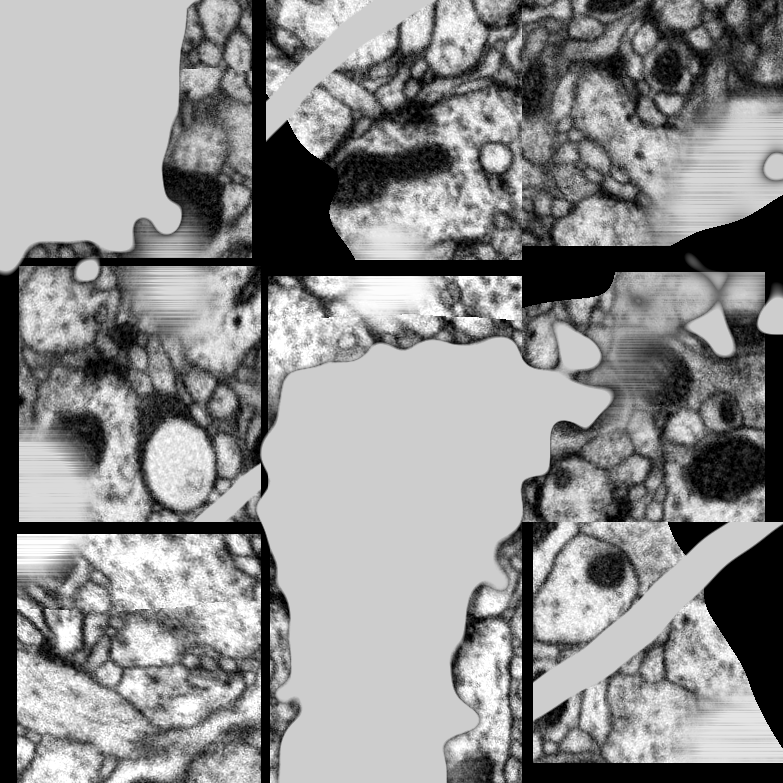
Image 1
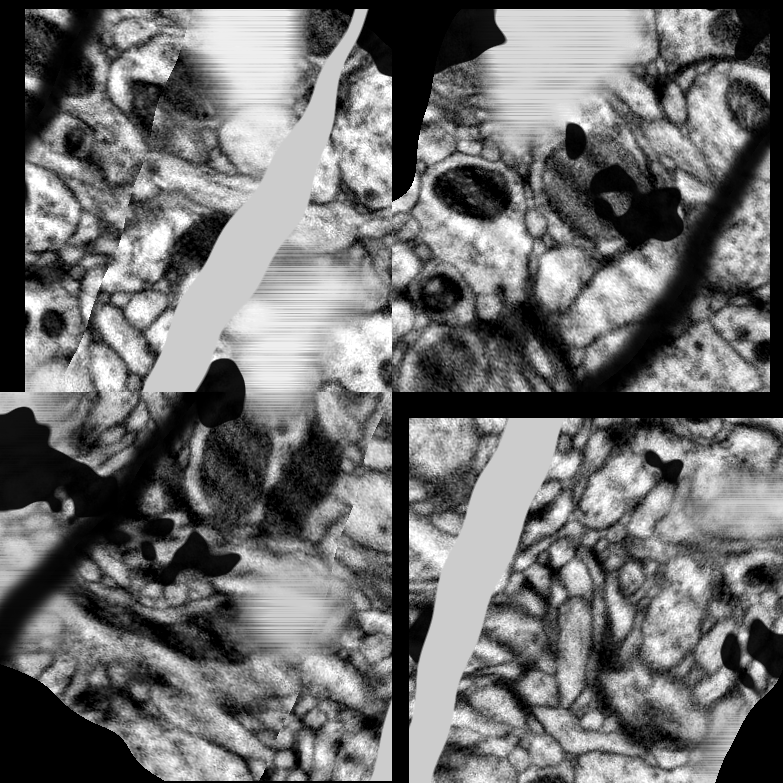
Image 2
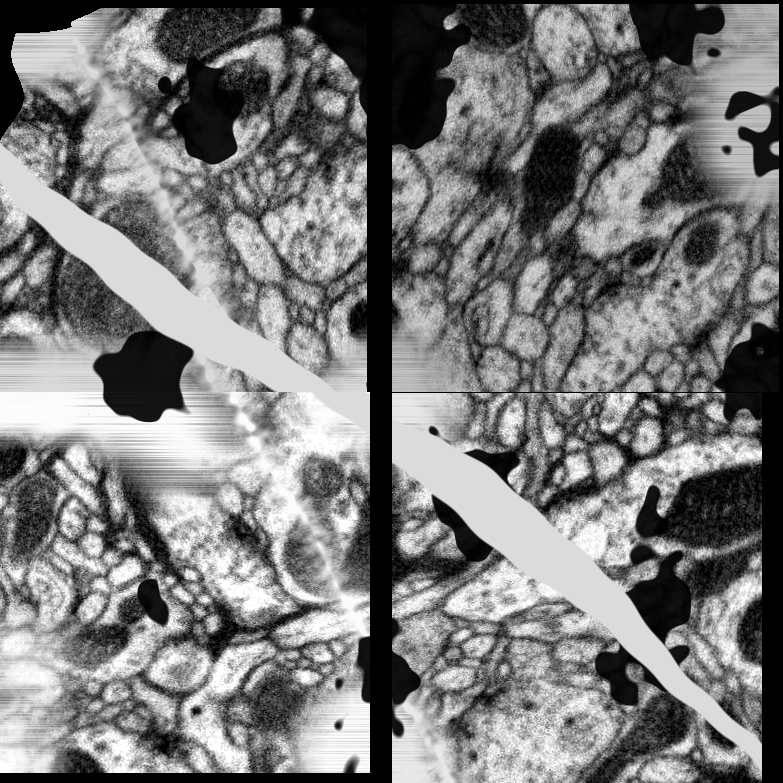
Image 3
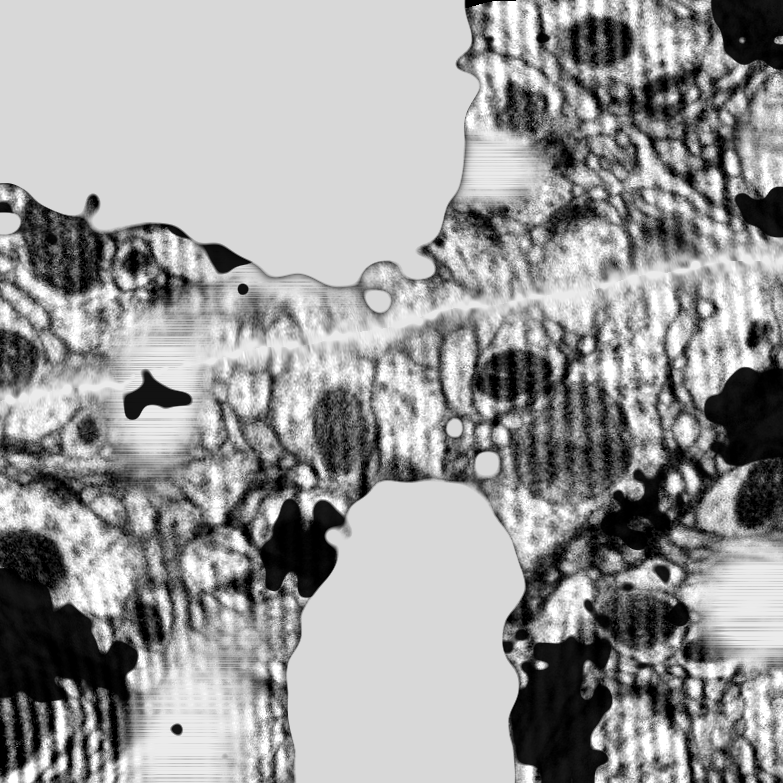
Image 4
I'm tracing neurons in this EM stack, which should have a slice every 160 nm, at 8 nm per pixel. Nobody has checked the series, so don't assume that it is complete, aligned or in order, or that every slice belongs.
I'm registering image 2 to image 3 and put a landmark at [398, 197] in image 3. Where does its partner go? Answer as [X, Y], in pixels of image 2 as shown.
[46, 217]

